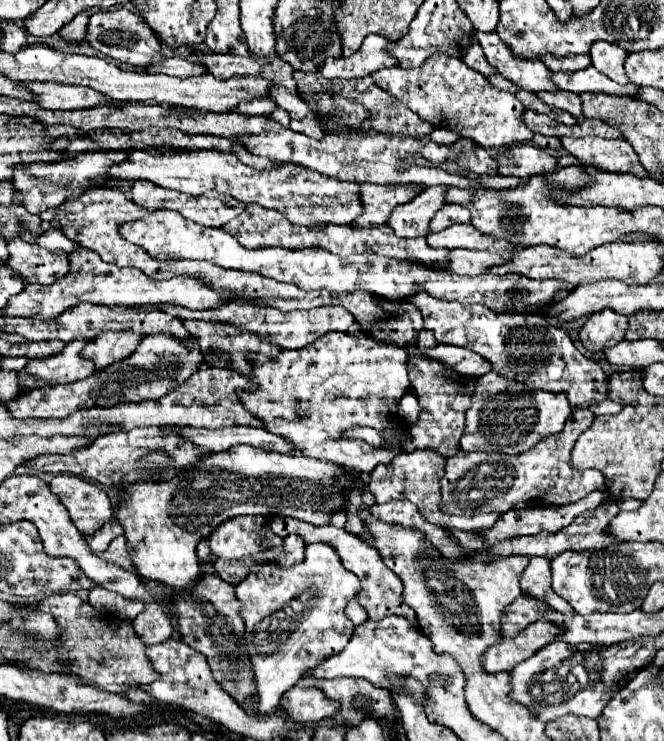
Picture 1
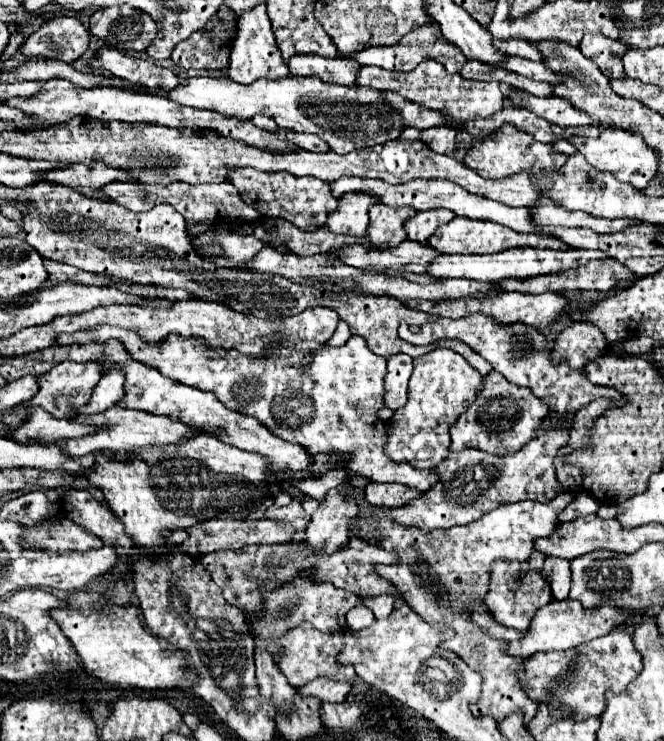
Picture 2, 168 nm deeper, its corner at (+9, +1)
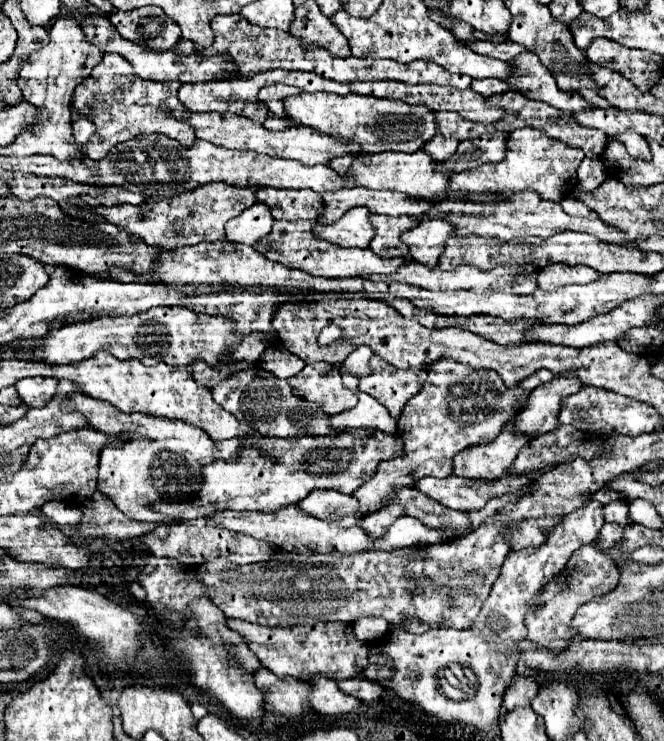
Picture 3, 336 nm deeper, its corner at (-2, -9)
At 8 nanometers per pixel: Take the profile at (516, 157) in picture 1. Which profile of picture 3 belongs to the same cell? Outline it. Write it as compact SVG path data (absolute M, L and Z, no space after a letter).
M521 128L509 134L507 156L501 164L483 164L479 168L451 174L449 190L457 192L523 192L533 190L545 200L561 202L577 186L577 169L585 158L580 148L571 148L563 142L551 140L535 128Z

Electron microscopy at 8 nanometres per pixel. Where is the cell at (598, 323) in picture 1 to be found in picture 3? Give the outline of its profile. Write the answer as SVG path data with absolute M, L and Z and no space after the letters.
M571 370L567 374L555 374L555 378L543 384L541 390L529 394L527 408L515 416L515 432L539 436L555 430L559 426L557 412L561 408L561 398L579 392L581 386L579 376Z

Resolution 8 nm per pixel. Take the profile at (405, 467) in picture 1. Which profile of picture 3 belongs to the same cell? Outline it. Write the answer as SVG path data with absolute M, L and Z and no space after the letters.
M389 504L389 506L381 508L379 512L373 512L373 514L365 516L363 528L365 528L365 532L367 532L369 536L379 538L379 536L385 532L385 528L391 524L391 520L395 520L395 518L399 518L399 516L403 516L403 508L399 508L399 506L395 506L395 504Z

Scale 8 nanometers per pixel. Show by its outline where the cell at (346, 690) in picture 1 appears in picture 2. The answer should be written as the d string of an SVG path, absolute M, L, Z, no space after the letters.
M304 622L304 624L284 632L280 636L278 648L280 648L278 666L280 666L282 674L288 678L288 684L294 688L300 688L304 680L314 680L316 676L338 678L338 680L348 680L348 682L356 680L356 672L352 670L352 666L342 666L336 662L336 656L344 650L344 636L342 634L320 632L314 626L310 626L308 622Z

